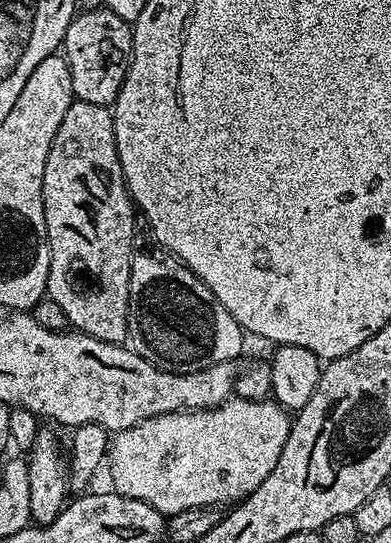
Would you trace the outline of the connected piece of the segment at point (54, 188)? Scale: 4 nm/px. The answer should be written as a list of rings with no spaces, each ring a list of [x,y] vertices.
[[[76,101],[69,105],[69,113],[61,120],[61,129],[57,129],[57,137],[53,137],[53,145],[49,149],[49,157],[45,161],[45,177],[43,178],[43,204],[45,205],[45,229],[49,241],[49,277],[47,278],[47,295],[57,305],[61,305],[61,313],[65,313],[68,324],[74,330],[100,339],[106,343],[127,343],[127,306],[129,305],[129,269],[135,243],[135,219],[137,208],[131,201],[131,194],[121,173],[121,161],[117,157],[117,141],[115,140],[115,116],[110,106],[87,104]]]

